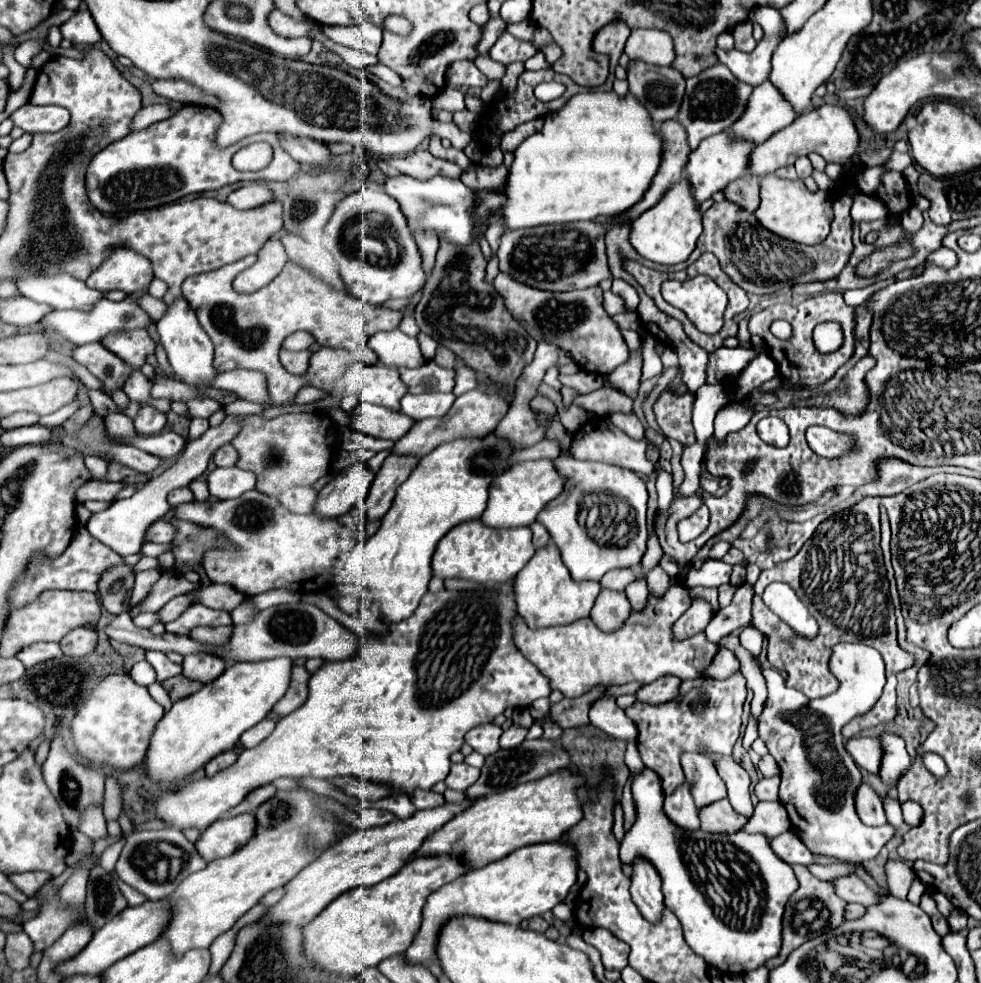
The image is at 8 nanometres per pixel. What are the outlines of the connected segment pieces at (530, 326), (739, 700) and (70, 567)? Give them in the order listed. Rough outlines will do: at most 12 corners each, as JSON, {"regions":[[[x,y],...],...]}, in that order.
{"regions":[[[494,280],[522,328],[608,376],[628,362],[600,286]],[[684,680],[664,704],[636,700],[642,762],[666,796],[680,756],[724,756],[740,736],[746,680]],[[84,526],[54,560],[34,560],[10,610],[50,588],[96,592],[120,556]]]}

